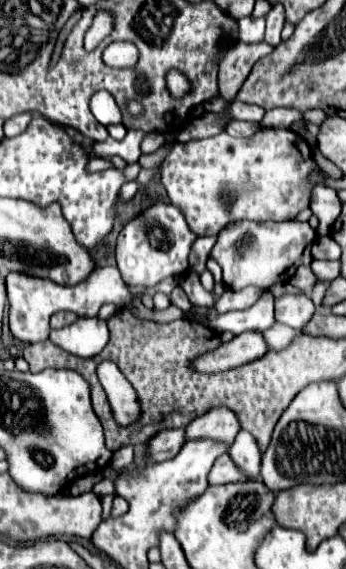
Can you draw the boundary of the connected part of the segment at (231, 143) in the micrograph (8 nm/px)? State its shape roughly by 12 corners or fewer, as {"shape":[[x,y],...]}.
{"shape":[[291,129],[175,143],[161,183],[191,231],[287,221],[325,171]]}

